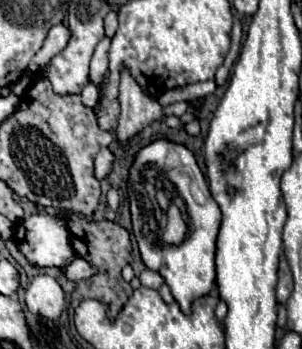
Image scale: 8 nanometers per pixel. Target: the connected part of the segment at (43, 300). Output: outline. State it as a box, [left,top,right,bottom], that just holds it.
[26,275,66,319]

